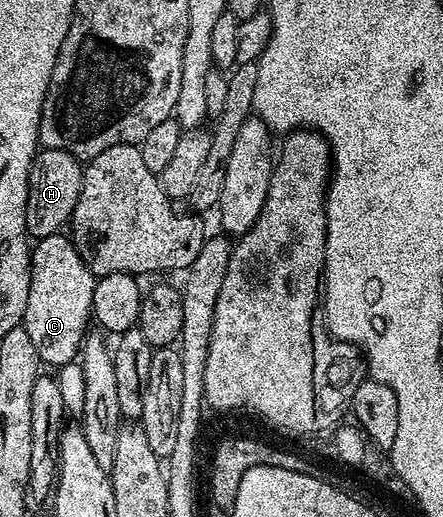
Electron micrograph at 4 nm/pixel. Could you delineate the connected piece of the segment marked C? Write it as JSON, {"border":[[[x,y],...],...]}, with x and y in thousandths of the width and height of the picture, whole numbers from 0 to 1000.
{"border":[[[133,451],[84,464],[68,489],[68,549],[63,551],[63,590],[54,598],[47,631],[56,632],[72,667],[81,667],[81,683],[95,692],[97,704],[115,702],[122,710],[140,710],[178,692],[185,662],[192,660],[208,632],[208,567],[217,536],[203,524],[194,503],[167,480],[165,460]]]}

